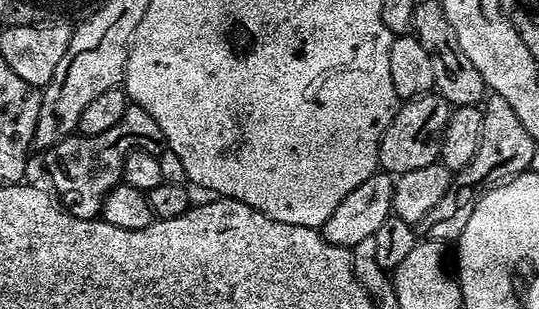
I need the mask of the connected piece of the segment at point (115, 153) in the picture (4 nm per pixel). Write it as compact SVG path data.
M130 105L122 121L118 121L114 129L106 129L106 133L97 135L67 135L45 150L42 157L44 167L48 170L48 179L53 183L51 186L57 192L60 190L62 194L76 198L66 203L67 210L79 219L94 219L101 214L103 199L121 182L127 155L135 151L145 151L158 157L164 150L164 134L162 129L158 129L158 121L154 121L154 117L146 113L146 109Z

